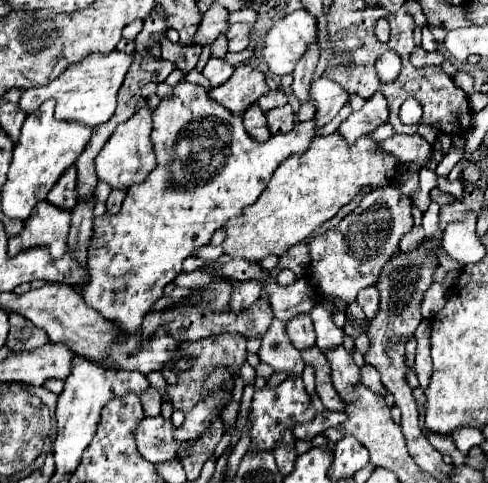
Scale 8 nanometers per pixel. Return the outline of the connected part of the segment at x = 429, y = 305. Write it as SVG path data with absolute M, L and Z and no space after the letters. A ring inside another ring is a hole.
M430 285L430 289L424 293L424 299L422 299L422 315L424 317L432 317L434 313L438 313L444 305L444 299L446 297L446 289L442 289L440 285Z

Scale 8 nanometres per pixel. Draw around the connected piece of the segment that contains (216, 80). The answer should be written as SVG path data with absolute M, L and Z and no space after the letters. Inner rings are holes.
M212 57L212 59L206 63L206 67L204 67L202 75L210 81L210 85L212 85L212 87L218 87L218 85L222 85L224 81L228 81L228 79L230 79L232 71L234 71L234 67L232 67L232 65L224 63L222 59Z

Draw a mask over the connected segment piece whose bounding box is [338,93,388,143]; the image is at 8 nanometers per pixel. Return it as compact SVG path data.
M374 93L370 99L366 99L364 107L360 111L352 111L350 117L338 127L338 133L354 143L358 137L362 137L364 133L376 129L378 125L386 123L388 117L388 105L382 93Z

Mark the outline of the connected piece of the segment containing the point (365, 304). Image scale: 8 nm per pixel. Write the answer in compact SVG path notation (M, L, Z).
M368 287L364 291L358 293L358 305L362 307L364 315L366 315L366 321L372 321L378 313L378 305L380 305L380 299L378 299L378 289L376 287Z

